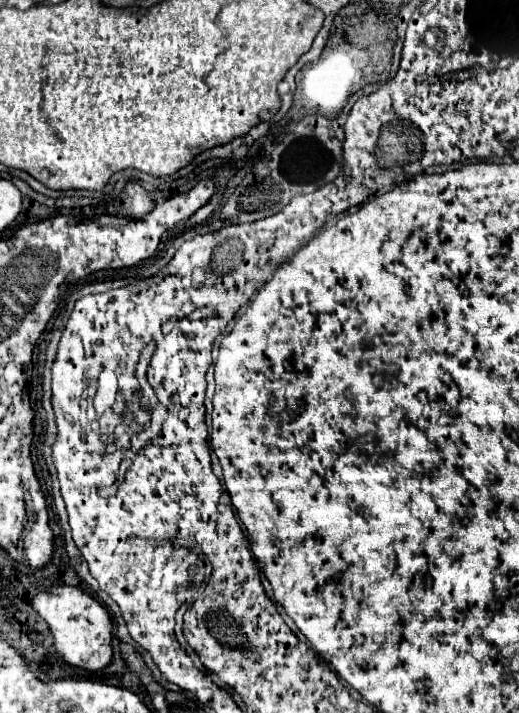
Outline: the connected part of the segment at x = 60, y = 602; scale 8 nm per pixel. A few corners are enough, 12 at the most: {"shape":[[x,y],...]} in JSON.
{"shape":[[79,587],[33,597],[67,665],[93,673],[113,657],[113,621]]}

